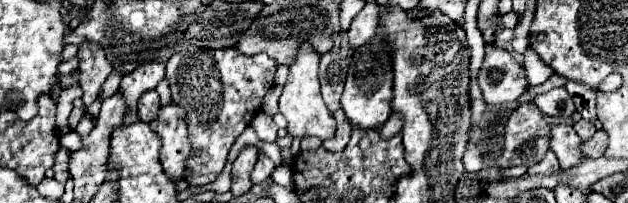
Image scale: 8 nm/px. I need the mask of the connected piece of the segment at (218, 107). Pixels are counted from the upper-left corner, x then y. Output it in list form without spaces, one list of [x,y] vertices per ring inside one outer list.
[[[188,46],[182,54],[174,54],[166,64],[166,80],[170,82],[172,102],[186,108],[192,154],[188,158],[186,180],[192,186],[204,186],[218,178],[234,140],[260,112],[262,98],[274,86],[278,64],[268,54],[244,56],[234,48],[202,50]]]

